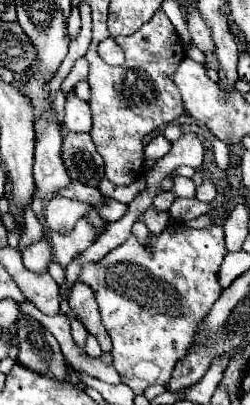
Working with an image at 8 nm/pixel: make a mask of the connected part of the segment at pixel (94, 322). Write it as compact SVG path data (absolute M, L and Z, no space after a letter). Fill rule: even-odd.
M76 281L76 285L72 287L72 293L68 297L68 305L74 311L74 315L82 321L86 331L98 339L102 351L108 353L112 349L112 343L110 343L110 337L100 321L100 311L98 311L96 299L94 299L94 293L90 291L90 287Z

